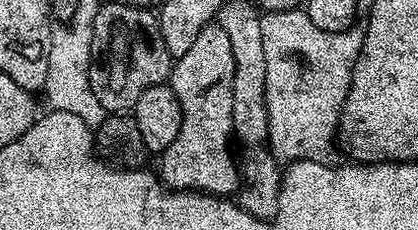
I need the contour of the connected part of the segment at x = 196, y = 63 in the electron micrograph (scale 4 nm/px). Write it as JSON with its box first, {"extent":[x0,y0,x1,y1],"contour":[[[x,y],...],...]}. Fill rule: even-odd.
{"extent":[157,21,240,197],"contour":[[[212,21],[201,29],[201,33],[197,33],[197,38],[193,41],[185,54],[178,56],[174,60],[171,68],[171,77],[169,86],[173,89],[173,93],[177,93],[177,101],[181,105],[181,129],[177,133],[177,137],[173,137],[173,145],[169,145],[161,152],[163,159],[157,166],[157,174],[168,187],[177,191],[201,191],[204,195],[218,195],[220,197],[231,197],[236,194],[237,188],[240,186],[239,168],[236,160],[233,158],[233,45],[229,41],[229,36],[225,34],[225,29],[219,27],[218,22]]]}

